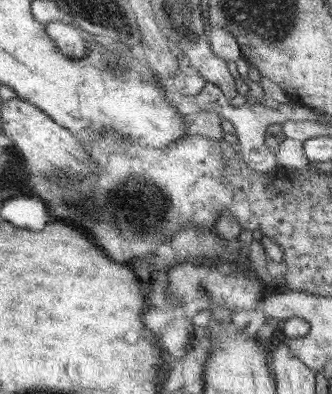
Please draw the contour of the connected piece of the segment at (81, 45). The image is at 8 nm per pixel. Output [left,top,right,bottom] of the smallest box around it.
[45,20,88,59]

